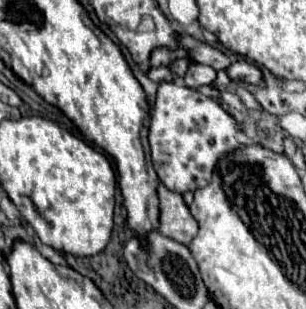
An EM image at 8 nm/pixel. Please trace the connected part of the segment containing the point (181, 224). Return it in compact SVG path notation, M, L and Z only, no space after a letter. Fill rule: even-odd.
M159 185L159 199L161 199L159 233L163 231L165 237L189 245L191 239L195 239L195 235L199 233L199 223L195 223L195 217L191 215L183 195L179 195L177 191L167 191L163 185Z

